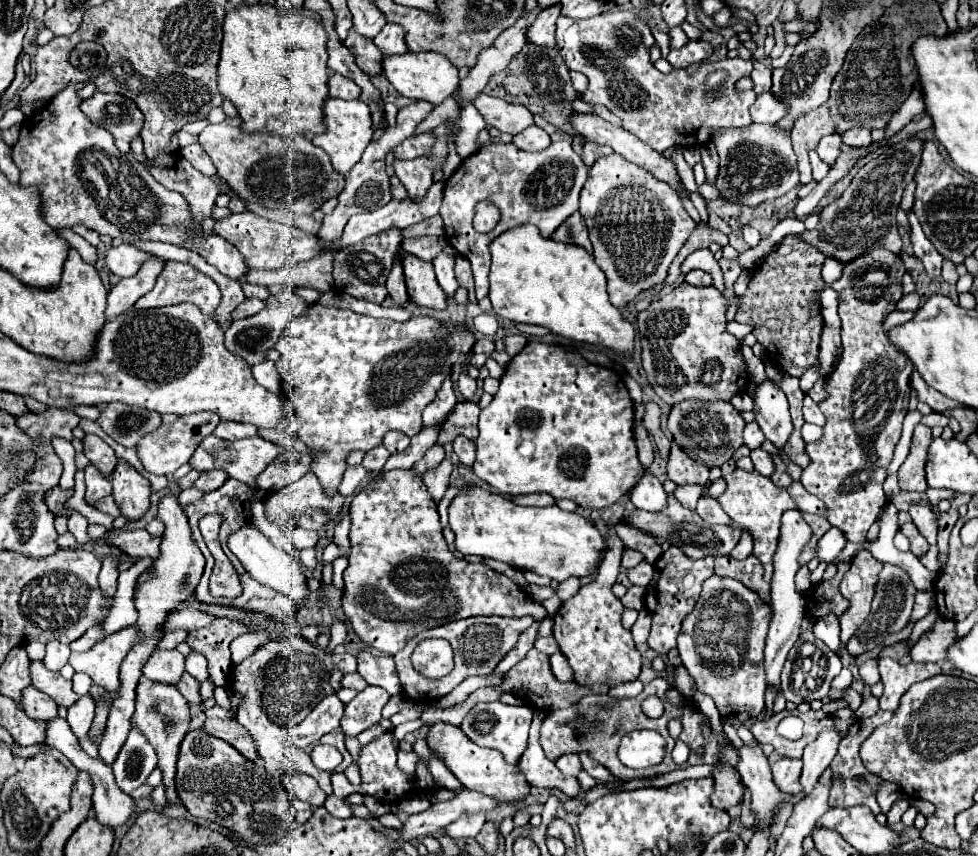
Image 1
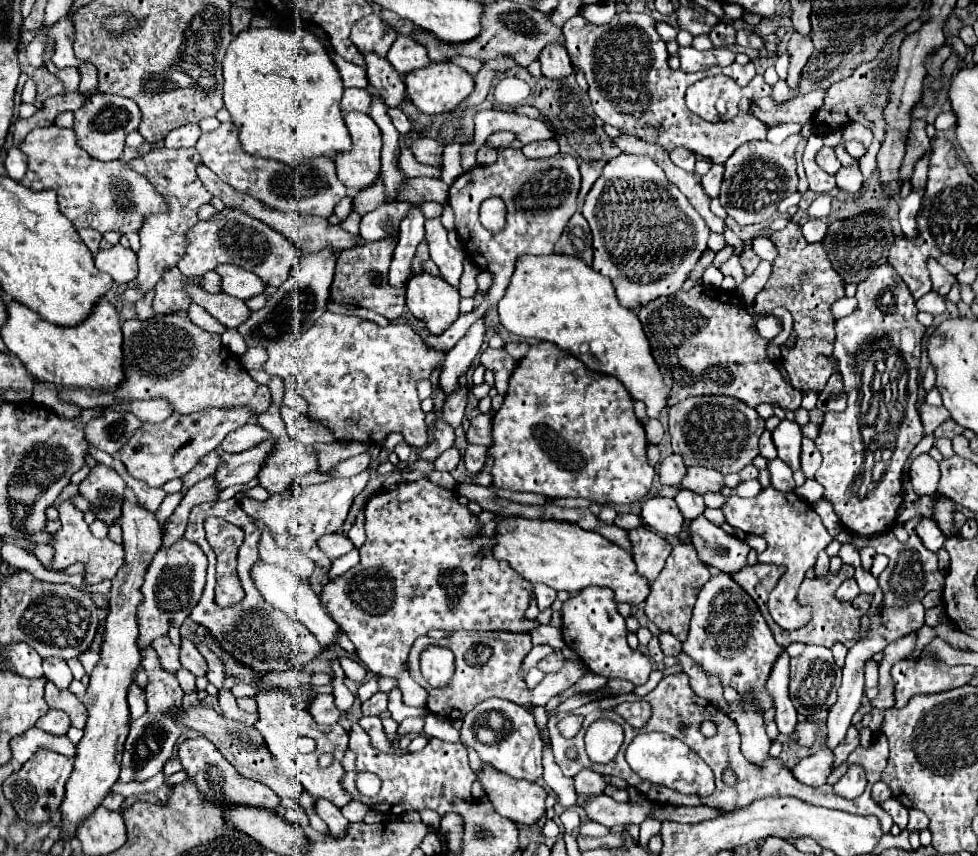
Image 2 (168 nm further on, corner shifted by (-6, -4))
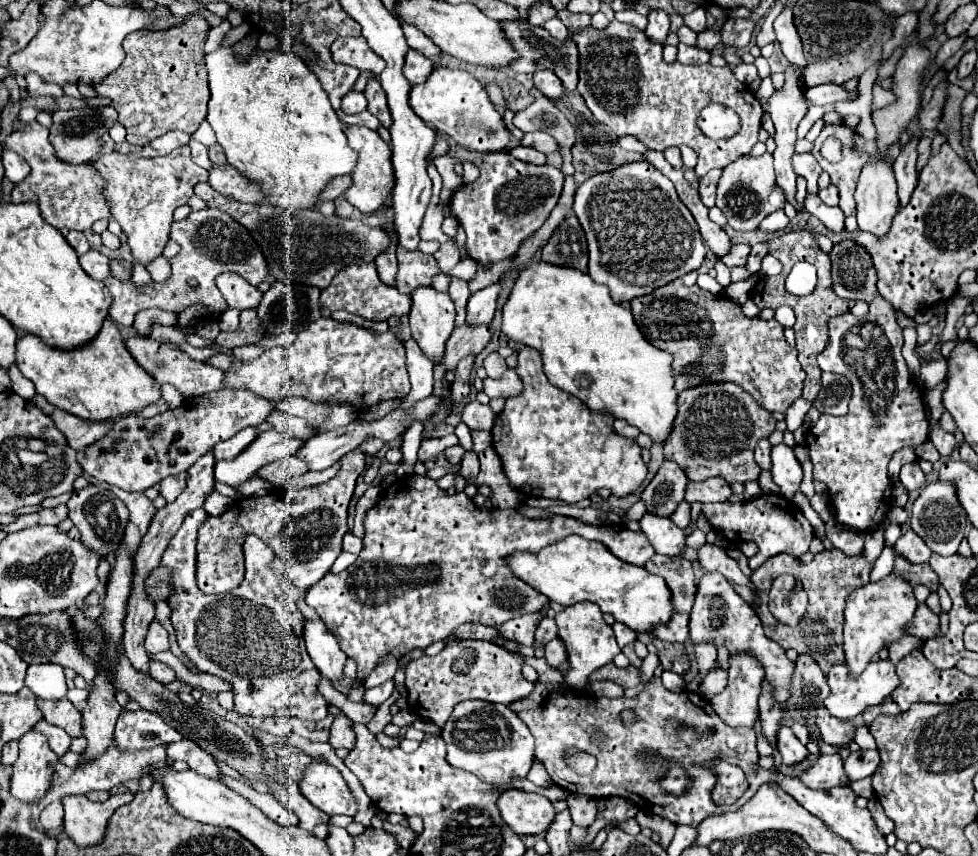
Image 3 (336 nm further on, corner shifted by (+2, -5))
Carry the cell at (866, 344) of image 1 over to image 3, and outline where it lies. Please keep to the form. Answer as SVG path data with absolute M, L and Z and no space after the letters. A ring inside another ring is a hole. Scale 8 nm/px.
M877 294L869 302L869 312L863 318L841 314L829 320L829 344L817 356L819 368L825 372L837 372L851 382L853 396L849 402L849 412L845 416L829 416L821 414L817 424L807 432L805 444L809 446L811 462L813 462L813 478L827 484L827 494L833 502L835 520L847 528L855 528L859 532L871 530L885 520L885 514L891 508L891 480L887 474L887 464L891 456L905 446L919 446L927 440L927 414L923 406L923 394L911 382L907 364L901 356L903 348L903 328L897 322L897 308L881 300Z

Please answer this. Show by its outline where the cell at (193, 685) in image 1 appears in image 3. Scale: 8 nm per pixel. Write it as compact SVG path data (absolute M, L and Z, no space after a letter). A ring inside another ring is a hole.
M151 660L151 670L149 670L149 674L151 674L157 682L161 682L161 684L165 684L165 686L175 680L175 672L173 672L167 664L163 664L163 662L159 662L159 660Z

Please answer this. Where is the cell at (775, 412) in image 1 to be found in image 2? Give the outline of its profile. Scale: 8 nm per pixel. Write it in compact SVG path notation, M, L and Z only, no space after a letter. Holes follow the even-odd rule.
M781 421L781 425L773 431L773 441L775 441L775 447L779 451L779 459L785 461L791 471L797 471L801 469L801 461L799 461L799 455L801 455L801 427L793 421Z

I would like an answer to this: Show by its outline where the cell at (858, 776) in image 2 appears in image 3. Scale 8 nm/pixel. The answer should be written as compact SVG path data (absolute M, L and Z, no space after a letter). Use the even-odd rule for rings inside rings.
M857 750L845 760L845 774L851 782L867 778L875 772L879 764L879 752L877 750Z

